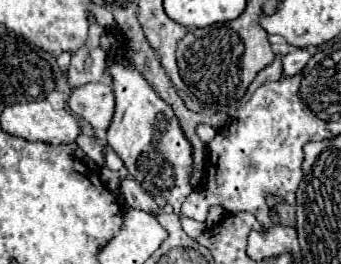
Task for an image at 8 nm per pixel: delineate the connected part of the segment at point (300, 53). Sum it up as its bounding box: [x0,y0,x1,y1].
[283,48,311,76]

